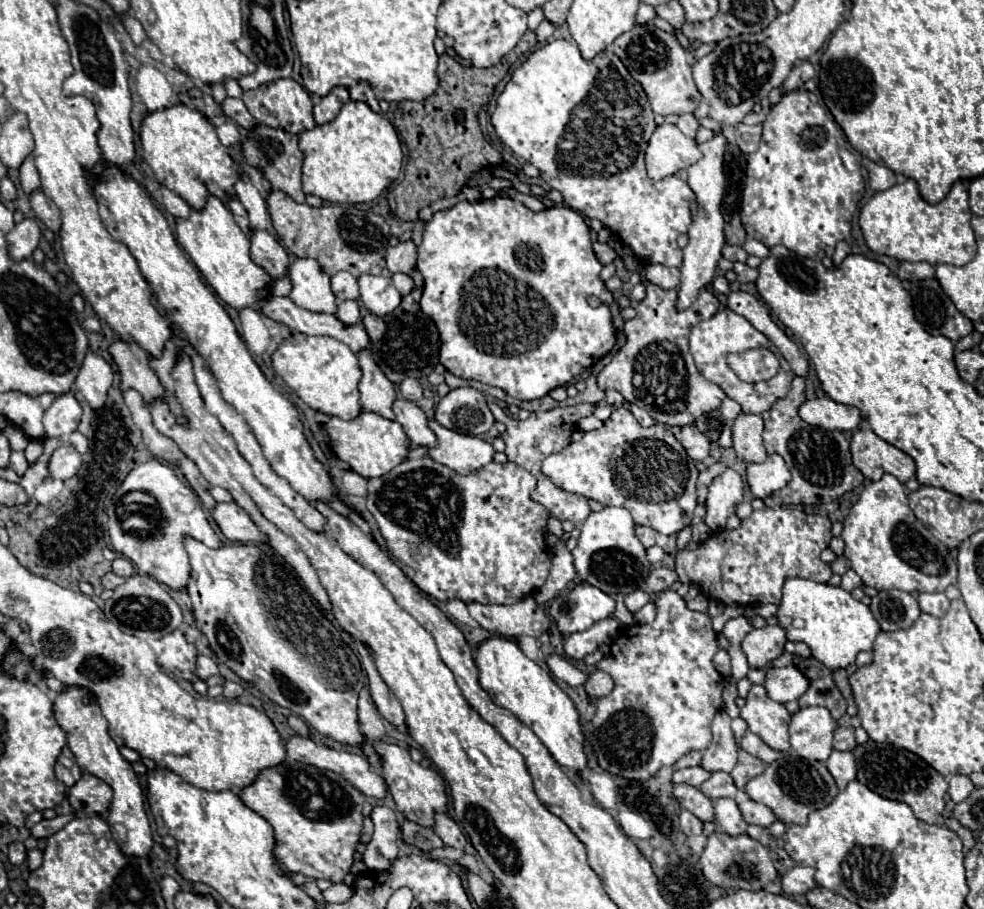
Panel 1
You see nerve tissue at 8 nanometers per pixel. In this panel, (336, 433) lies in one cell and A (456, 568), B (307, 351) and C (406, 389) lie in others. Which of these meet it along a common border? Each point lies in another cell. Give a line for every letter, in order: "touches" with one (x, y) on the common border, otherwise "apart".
A: touches (390, 470)
B: touches (345, 419)
C: apart

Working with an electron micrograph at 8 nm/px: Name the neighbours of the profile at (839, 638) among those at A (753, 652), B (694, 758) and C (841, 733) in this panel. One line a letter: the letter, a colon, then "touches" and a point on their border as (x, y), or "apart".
A: touches (784, 631)
B: apart
C: apart

